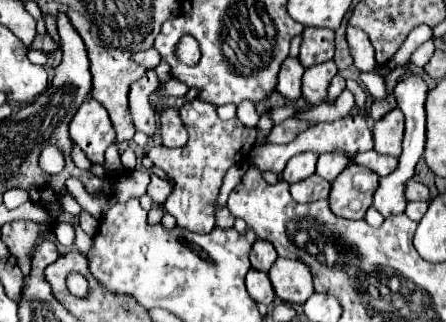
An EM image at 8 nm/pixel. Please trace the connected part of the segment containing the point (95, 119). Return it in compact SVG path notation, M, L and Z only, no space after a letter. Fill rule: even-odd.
M95 99L83 101L83 105L77 109L69 125L69 135L91 163L103 163L105 149L115 141L115 129L109 113Z

